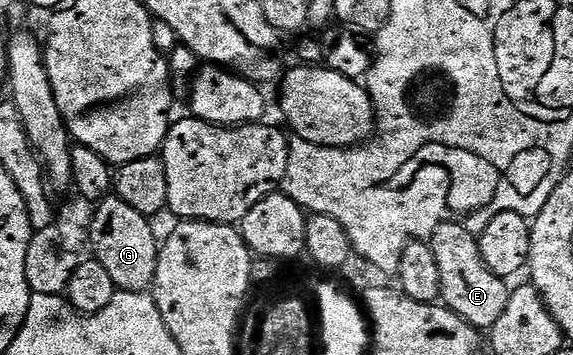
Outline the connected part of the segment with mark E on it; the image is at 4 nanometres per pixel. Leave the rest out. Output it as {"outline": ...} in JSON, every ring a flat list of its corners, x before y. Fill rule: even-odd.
{"outline":[[447,221,436,228,428,242,432,253,436,253,436,265,440,265,441,302,474,327,494,327,500,321,500,313,504,313,504,305,508,305,511,288,507,280,493,275,488,265,484,265,475,235,465,223]]}

